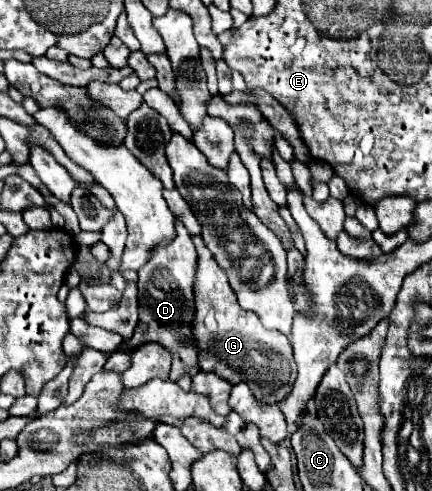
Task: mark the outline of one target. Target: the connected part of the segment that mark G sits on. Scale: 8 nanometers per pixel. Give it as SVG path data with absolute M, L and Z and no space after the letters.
M199 236L193 238L197 254L199 254L199 268L197 268L197 276L195 276L195 302L197 302L197 310L195 310L195 338L199 344L199 366L205 372L215 372L221 378L225 378L231 384L239 384L245 382L249 384L253 396L263 402L263 404L275 404L281 402L287 394L291 394L291 386L295 384L297 378L297 366L291 354L291 342L285 334L279 334L277 330L267 330L261 326L259 318L253 312L243 310L237 304L235 292L229 286L227 274L217 266L213 254L205 248L203 240Z

